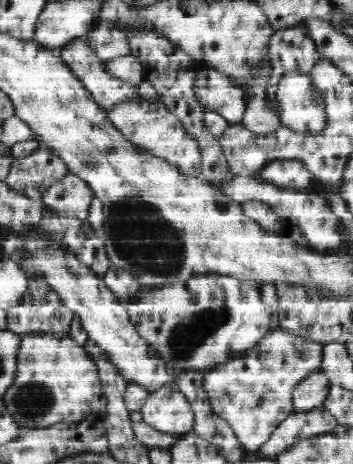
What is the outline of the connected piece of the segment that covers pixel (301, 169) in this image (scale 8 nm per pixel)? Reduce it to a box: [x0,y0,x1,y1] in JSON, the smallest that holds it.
[259,159,313,190]

